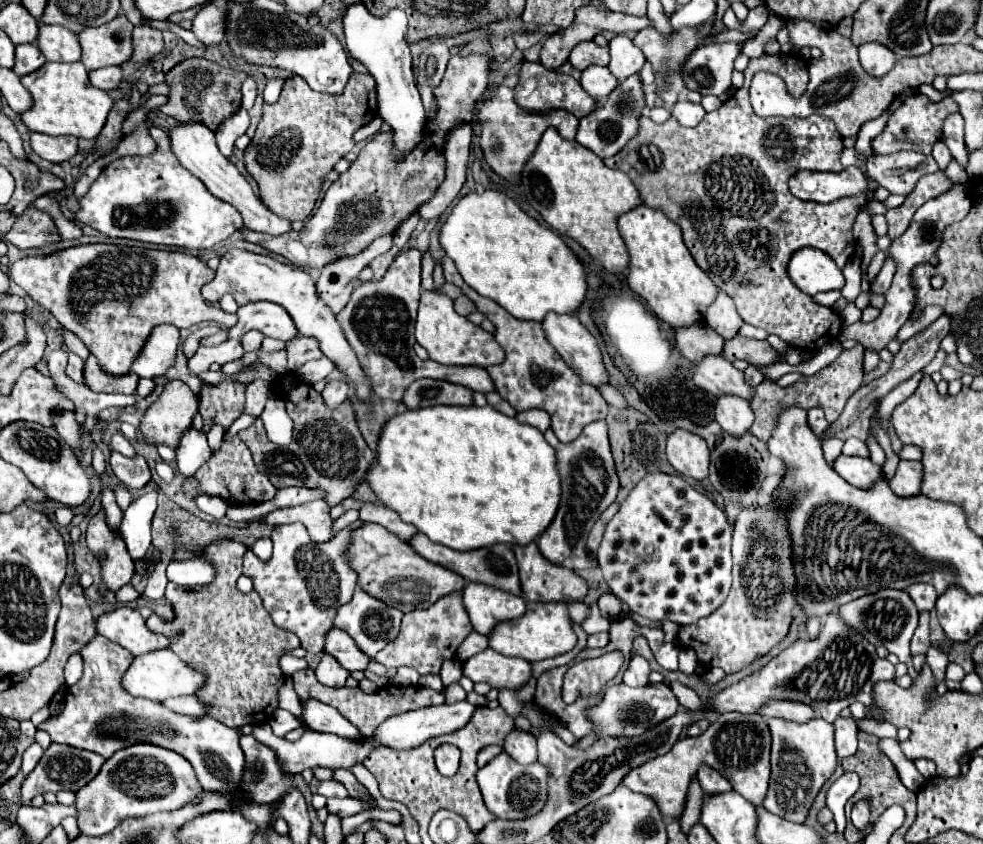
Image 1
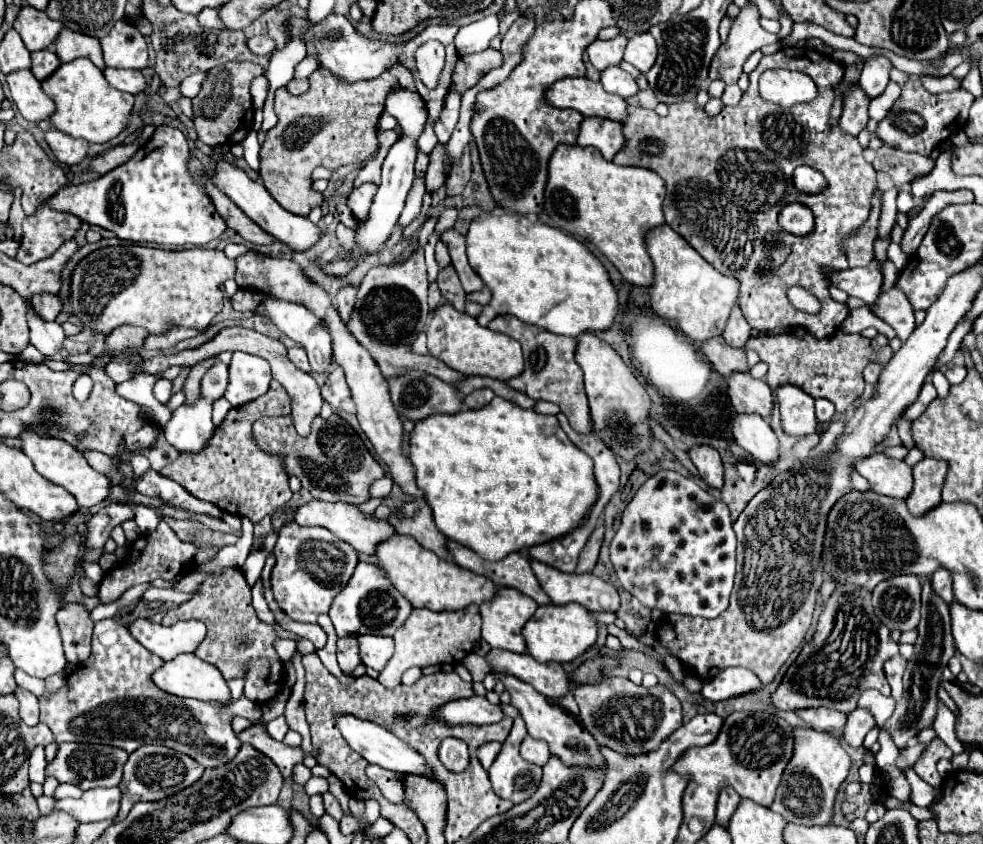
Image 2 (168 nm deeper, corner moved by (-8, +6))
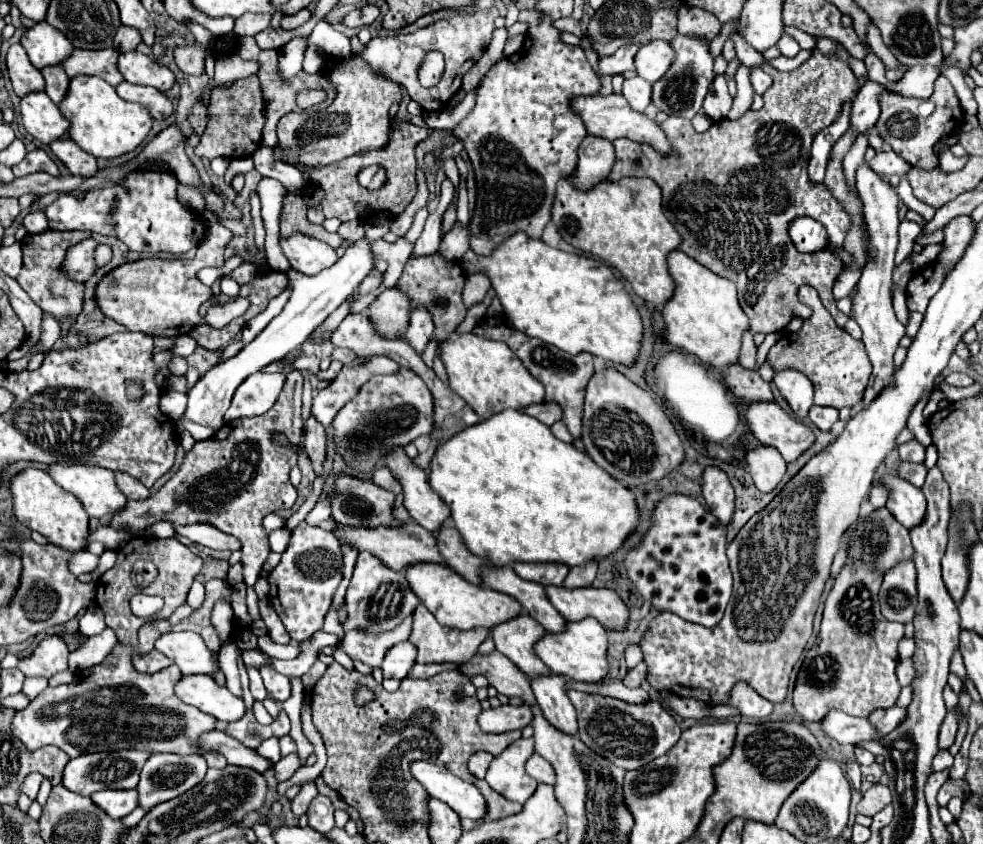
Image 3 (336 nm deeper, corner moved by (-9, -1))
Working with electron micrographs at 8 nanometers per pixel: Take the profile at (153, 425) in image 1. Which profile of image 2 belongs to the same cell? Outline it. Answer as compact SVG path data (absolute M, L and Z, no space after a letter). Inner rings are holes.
M207 359L203 363L197 363L195 367L191 367L185 383L183 383L183 393L185 393L185 405L193 403L197 399L201 399L201 375L205 375L205 371L215 363L217 359Z

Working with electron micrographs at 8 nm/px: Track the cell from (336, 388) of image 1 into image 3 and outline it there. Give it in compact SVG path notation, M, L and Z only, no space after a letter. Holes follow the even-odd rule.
M384 356L372 358L356 358L354 362L346 364L342 372L330 382L324 390L314 396L312 402L312 416L322 424L328 426L334 420L334 414L358 392L358 388L374 374L392 374L400 366Z

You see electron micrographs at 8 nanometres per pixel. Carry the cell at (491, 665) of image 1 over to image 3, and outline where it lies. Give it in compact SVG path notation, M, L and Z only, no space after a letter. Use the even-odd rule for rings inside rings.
M538 676L532 680L532 692L536 696L536 702L540 704L540 710L544 718L556 726L556 730L576 736L578 732L578 718L572 702L568 700L568 694L564 690L564 678L562 676Z

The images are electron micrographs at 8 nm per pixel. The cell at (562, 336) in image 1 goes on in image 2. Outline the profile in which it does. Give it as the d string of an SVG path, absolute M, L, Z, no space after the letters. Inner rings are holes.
M585 331L585 335L577 337L575 359L585 373L585 391L591 407L593 431L599 433L599 437L613 449L615 455L631 461L637 453L649 447L647 413L651 407L651 399L645 387L637 381L623 359L611 349L611 345L591 331Z

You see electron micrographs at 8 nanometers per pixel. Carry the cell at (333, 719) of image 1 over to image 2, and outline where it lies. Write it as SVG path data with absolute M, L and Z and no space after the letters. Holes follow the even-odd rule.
M345 713L333 715L333 721L335 721L337 729L341 731L341 735L345 737L345 741L349 743L349 747L355 749L359 755L363 755L369 763L375 763L375 765L379 765L383 769L397 771L397 773L431 777L431 771L429 771L425 759L415 749L405 745L401 739L397 739L393 733L385 731L385 727L381 727L377 723L371 723L371 721L365 721L365 719L357 719L355 715L345 715Z

